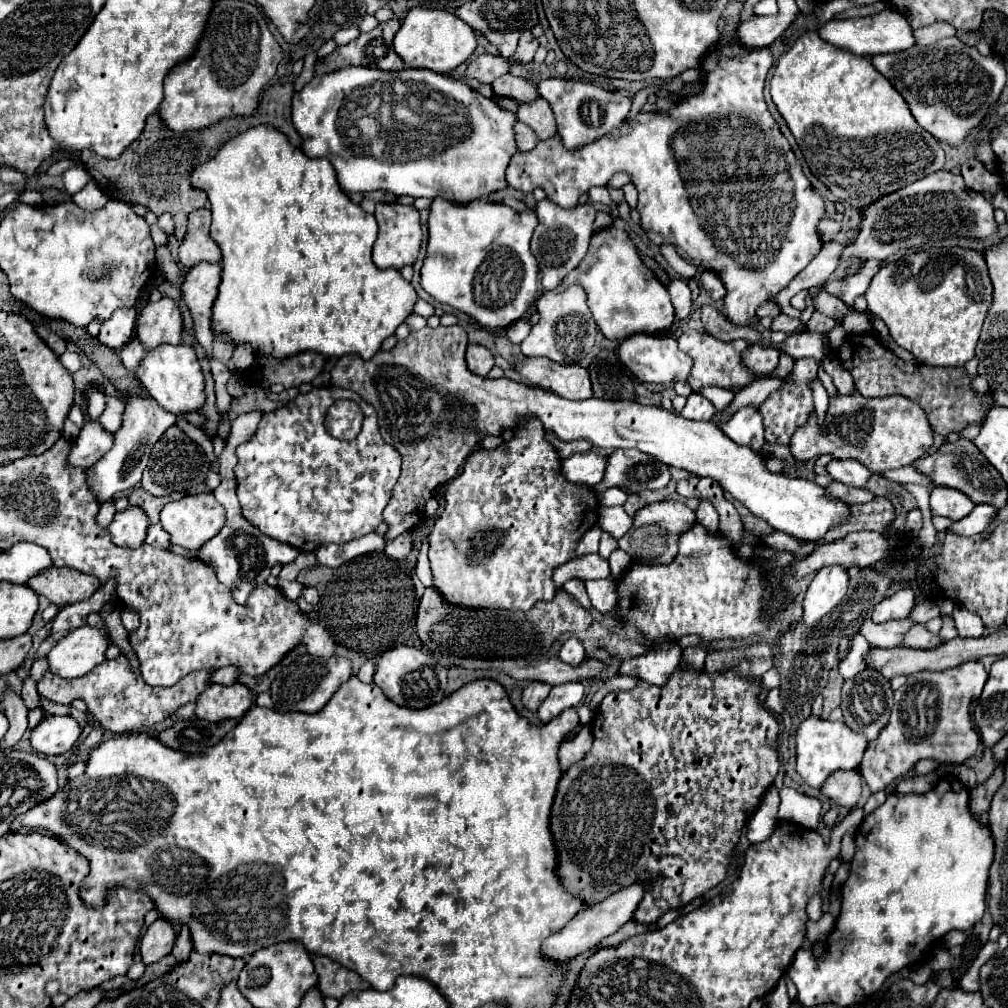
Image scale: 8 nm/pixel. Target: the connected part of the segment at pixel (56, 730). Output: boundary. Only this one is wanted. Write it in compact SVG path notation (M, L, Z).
M47 715L31 731L31 747L43 755L61 755L71 751L81 735L81 727L73 717L51 717Z

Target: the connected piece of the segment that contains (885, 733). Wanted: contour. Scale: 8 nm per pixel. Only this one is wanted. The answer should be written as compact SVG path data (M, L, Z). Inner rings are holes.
M969 661L969 663L963 663L959 667L939 671L939 673L923 673L921 671L915 675L909 675L905 685L895 691L895 703L891 709L889 725L879 733L879 737L875 741L869 743L869 747L863 755L863 761L859 765L861 775L867 781L867 785L871 787L871 791L873 793L881 791L887 785L891 785L893 781L901 779L903 775L911 775L913 765L919 759L933 759L937 763L945 763L945 761L963 763L963 761L967 761L977 751L977 747L981 743L981 739L973 727L969 707L971 707L971 701L981 695L985 681L987 681L987 671L983 669L983 665L979 661Z

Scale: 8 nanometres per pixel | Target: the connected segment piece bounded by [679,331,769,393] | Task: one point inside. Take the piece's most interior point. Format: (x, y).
(719, 363)

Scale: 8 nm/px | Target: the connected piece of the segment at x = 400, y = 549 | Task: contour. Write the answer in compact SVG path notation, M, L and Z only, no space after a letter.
M399 535L387 545L387 555L393 559L405 559L411 553L411 535Z

